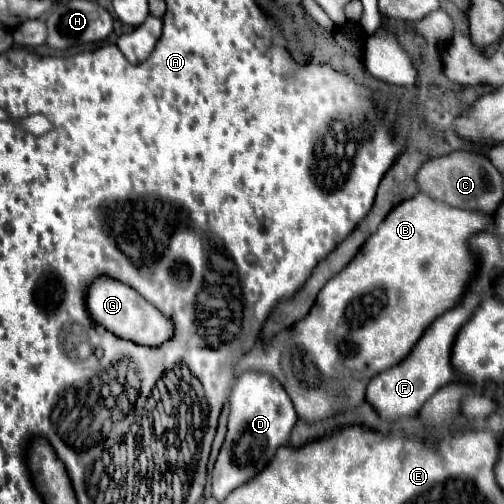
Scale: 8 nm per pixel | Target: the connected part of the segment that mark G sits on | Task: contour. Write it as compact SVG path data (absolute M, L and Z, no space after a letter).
M98 275L90 283L86 305L92 319L116 337L134 341L138 345L160 345L172 337L172 323L156 307L152 307L152 303L148 303L138 291L126 287L122 281L110 279L108 275Z

